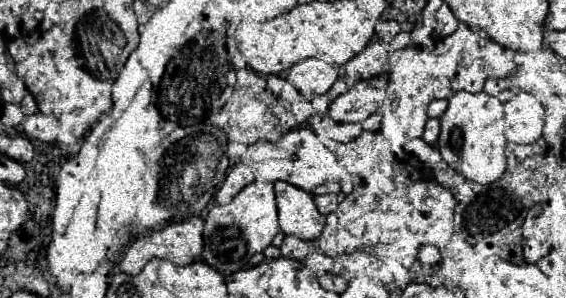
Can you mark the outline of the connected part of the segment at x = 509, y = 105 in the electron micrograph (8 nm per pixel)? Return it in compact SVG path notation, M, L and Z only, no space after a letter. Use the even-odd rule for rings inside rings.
M515 91L505 103L505 137L511 143L533 143L543 135L545 107L531 93Z

